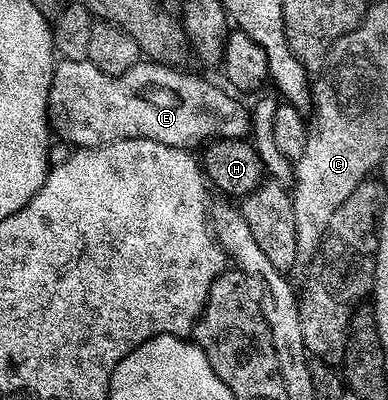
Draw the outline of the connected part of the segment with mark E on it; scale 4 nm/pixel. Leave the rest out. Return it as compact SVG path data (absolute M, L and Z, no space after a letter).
M87 58L58 59L47 94L52 135L74 149L107 146L127 138L147 138L172 148L196 149L210 140L236 140L250 131L246 109L241 109L224 87L216 88L171 64L142 59L121 76L103 74Z

